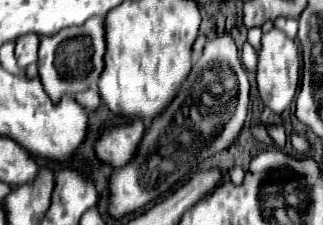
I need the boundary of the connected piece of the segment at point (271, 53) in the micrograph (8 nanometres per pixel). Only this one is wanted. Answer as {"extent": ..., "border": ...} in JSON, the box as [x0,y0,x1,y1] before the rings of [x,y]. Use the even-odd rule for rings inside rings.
{"extent":[257,28,301,114],"border":[[[273,28],[271,32],[263,34],[259,66],[257,66],[257,88],[265,106],[271,108],[275,114],[283,114],[295,100],[299,86],[299,68],[301,68],[299,48],[295,40],[287,38],[285,32],[281,32],[279,28]]]}

